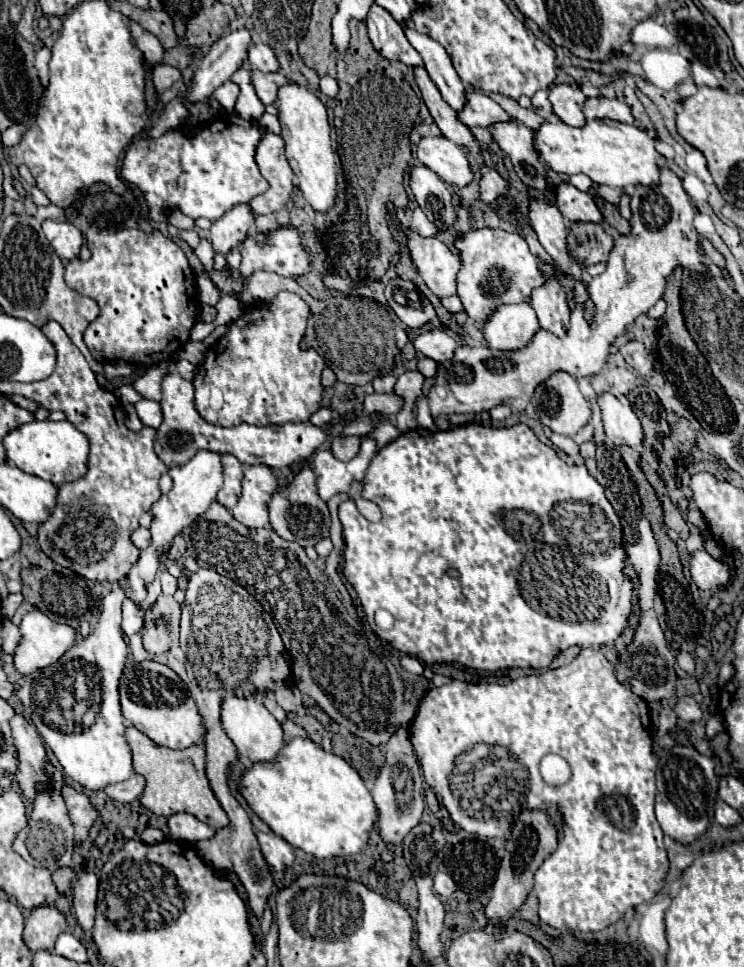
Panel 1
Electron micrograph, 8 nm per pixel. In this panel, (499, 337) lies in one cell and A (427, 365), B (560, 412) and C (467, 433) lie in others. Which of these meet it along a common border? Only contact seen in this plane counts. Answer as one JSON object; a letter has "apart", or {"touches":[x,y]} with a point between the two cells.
{"A":"apart","B":"apart","C":"apart"}

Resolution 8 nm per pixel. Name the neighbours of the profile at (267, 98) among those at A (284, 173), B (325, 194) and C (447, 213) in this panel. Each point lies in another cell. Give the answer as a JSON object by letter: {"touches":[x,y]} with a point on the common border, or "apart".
{"A":"apart","B":{"touches":[277,91]},"C":"apart"}

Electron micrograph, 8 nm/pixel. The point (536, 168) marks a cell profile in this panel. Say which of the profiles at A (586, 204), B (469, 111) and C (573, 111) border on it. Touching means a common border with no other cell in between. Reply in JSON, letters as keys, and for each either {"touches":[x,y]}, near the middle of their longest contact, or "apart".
{"A":{"touches":[552,193]},"B":{"touches":[498,119]},"C":"apart"}

